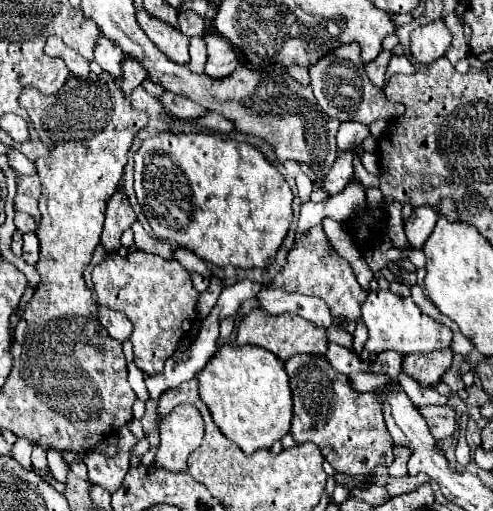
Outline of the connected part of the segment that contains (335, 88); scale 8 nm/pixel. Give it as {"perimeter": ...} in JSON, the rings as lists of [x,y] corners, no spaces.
{"perimeter":[[[344,44],[338,50],[328,52],[322,56],[316,64],[310,64],[310,86],[314,90],[314,96],[322,110],[338,118],[340,122],[346,120],[358,120],[362,124],[372,124],[374,120],[392,120],[404,114],[404,106],[398,102],[390,102],[382,88],[374,86],[364,70],[364,62],[360,58],[360,46],[358,44]]]}

